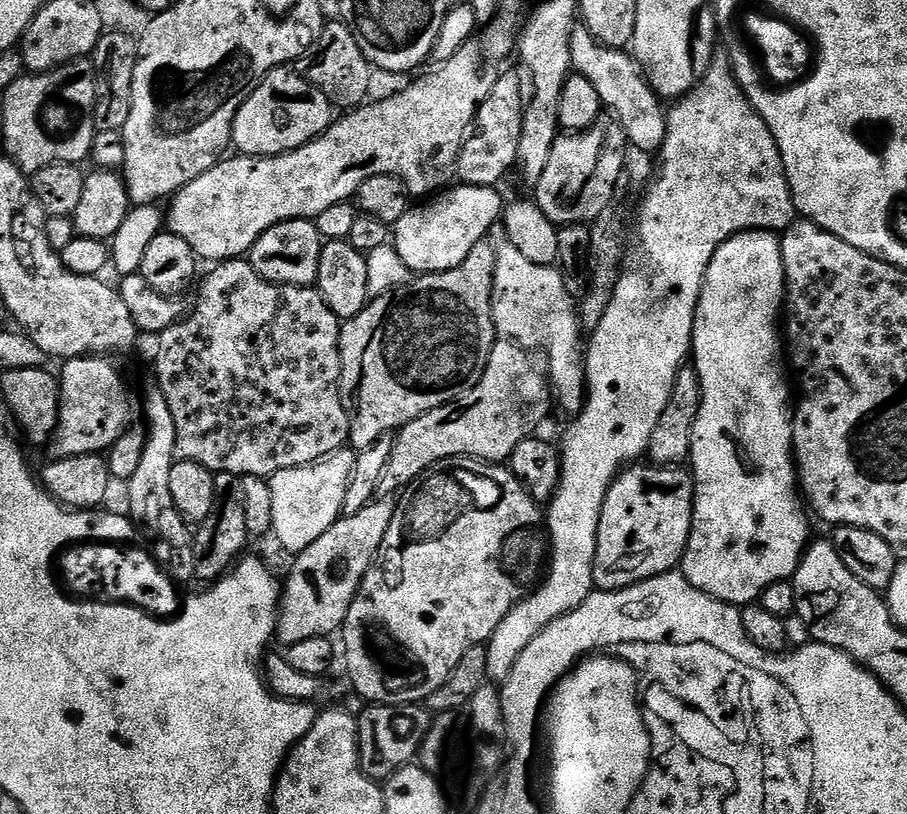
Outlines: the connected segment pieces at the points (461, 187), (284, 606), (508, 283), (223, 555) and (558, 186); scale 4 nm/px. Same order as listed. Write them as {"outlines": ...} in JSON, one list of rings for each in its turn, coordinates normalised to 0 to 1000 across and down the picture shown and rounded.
{"outlines":[[[[513,225],[495,230],[490,237],[466,249],[470,252],[455,254],[440,269],[432,283],[433,305],[456,337],[494,334],[504,329],[552,269],[556,247],[549,235],[546,230]]],[[[419,612],[413,617],[406,619],[395,631],[389,634],[376,633],[355,661],[351,661],[337,676],[333,676],[325,684],[322,693],[322,704],[311,717],[311,736],[309,749],[304,763],[304,781],[310,786],[313,794],[337,789],[337,784],[347,781],[365,783],[366,776],[374,778],[379,769],[379,762],[384,757],[384,751],[388,741],[393,738],[393,731],[397,729],[397,716],[401,708],[410,698],[415,688],[417,676],[426,661],[426,651],[430,651],[430,641],[437,630],[436,618],[427,613]]],[[[559,292],[552,294],[547,306],[547,343],[545,345],[545,392],[547,407],[557,418],[572,423],[574,428],[596,430],[602,439],[602,451],[611,478],[611,491],[622,506],[634,509],[644,500],[646,490],[646,458],[644,455],[645,434],[642,431],[642,407],[636,388],[636,375],[631,373],[631,364],[622,350],[623,340],[612,328],[602,324],[590,324],[571,307]]],[[[239,580],[237,586],[236,622],[226,639],[219,640],[218,652],[214,658],[215,711],[229,713],[225,715],[241,713],[270,682],[269,672],[276,667],[271,651],[271,602],[268,588],[252,580]]],[[[663,141],[645,162],[614,166],[606,184],[606,199],[598,219],[589,227],[589,249],[607,275],[652,276],[669,254],[677,251],[675,240],[684,226],[695,178],[690,160],[674,141]]]]}

